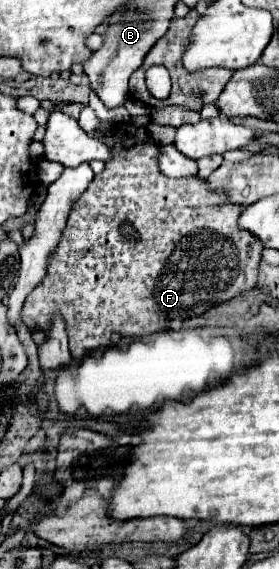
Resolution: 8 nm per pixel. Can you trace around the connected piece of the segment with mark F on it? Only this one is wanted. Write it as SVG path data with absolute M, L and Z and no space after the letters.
M119 123L119 127L109 133L103 135L103 143L107 143L107 147L111 149L113 157L111 161L105 163L105 171L95 175L91 185L85 189L85 193L75 201L75 205L71 207L71 213L69 213L69 219L67 219L67 225L63 229L63 235L61 235L61 241L57 243L57 247L51 251L51 257L49 257L49 267L47 267L47 273L43 277L43 281L27 295L25 303L23 303L23 309L21 309L21 317L25 321L25 325L29 329L35 329L39 327L41 331L49 331L49 323L51 323L51 315L57 311L61 311L65 323L67 323L67 333L69 333L69 349L71 349L71 355L75 359L83 357L87 351L93 351L101 345L109 345L111 343L111 335L117 331L121 333L123 337L131 337L131 339L139 339L139 337L145 337L145 335L153 335L157 331L163 331L167 329L169 321L171 319L191 319L191 317L199 317L203 315L207 309L211 309L213 305L217 303L223 303L239 293L245 293L247 289L253 289L257 285L257 269L259 269L259 261L261 261L261 251L263 247L259 245L259 241L255 241L251 237L251 233L243 233L239 227L237 227L237 219L239 219L239 213L241 213L241 207L239 205L227 205L223 201L223 195L221 193L211 193L207 189L207 183L197 179L197 177L185 177L185 179L171 179L171 177L165 177L159 169L159 145L151 139L149 131L145 127L137 127L137 125L131 125L129 123Z

